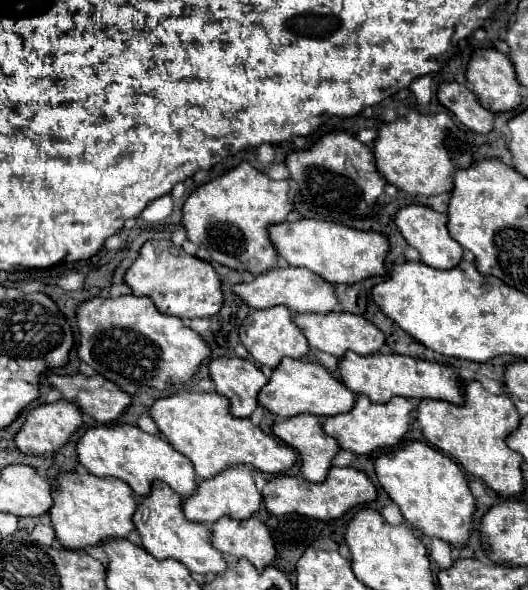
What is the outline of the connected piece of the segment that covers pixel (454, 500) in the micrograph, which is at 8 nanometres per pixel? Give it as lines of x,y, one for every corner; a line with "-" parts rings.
408,440
394,448
392,454
380,454
374,460
374,470
380,486
400,506
400,512
410,526
418,526
426,536
436,536
456,546
466,542
472,528
474,496
470,494
464,472
452,458
426,442

